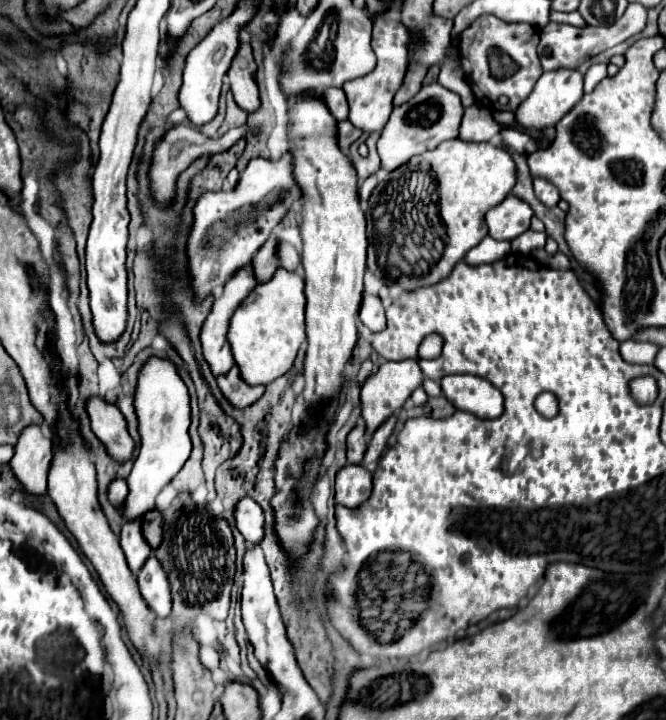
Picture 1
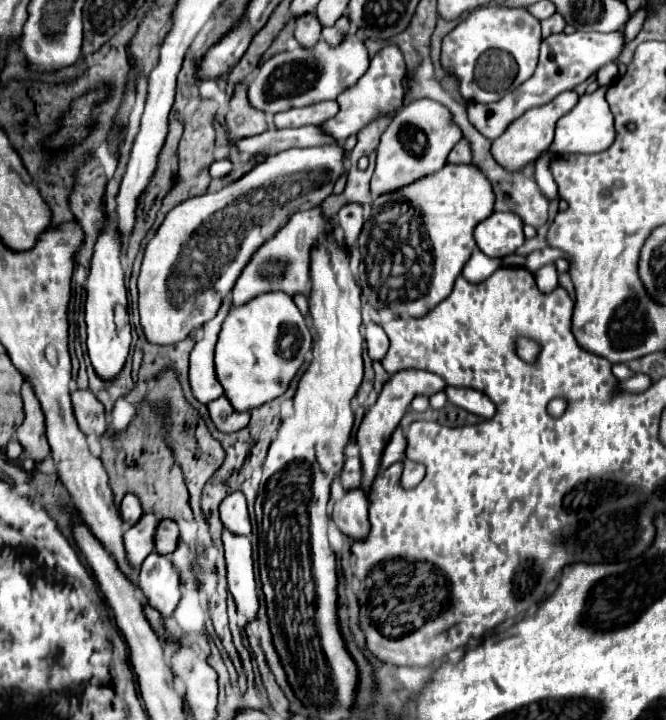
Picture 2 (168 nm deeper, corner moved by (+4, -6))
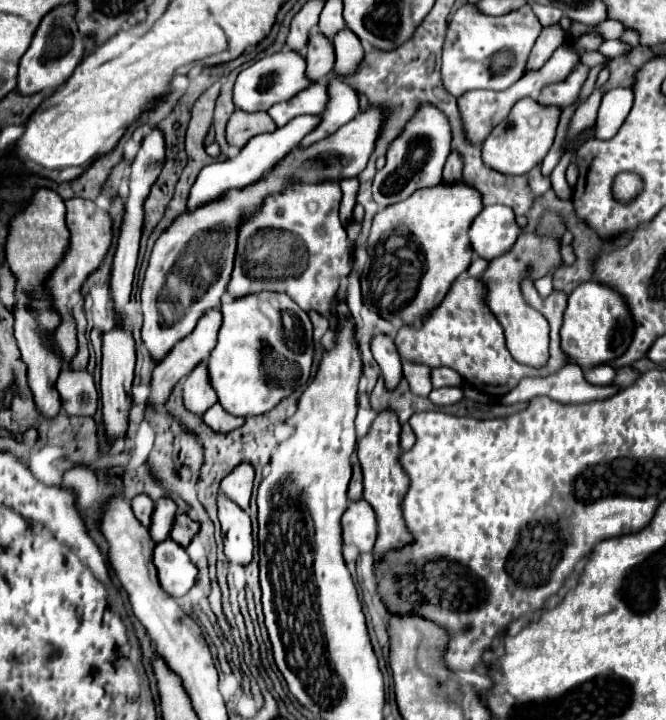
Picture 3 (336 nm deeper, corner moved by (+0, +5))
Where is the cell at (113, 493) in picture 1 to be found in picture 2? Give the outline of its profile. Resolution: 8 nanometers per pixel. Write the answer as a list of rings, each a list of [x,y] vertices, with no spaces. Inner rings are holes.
[[[124,496],[122,504],[120,504],[120,512],[122,512],[122,518],[128,526],[134,526],[140,516],[142,516],[142,508],[140,508],[140,500],[138,496]]]

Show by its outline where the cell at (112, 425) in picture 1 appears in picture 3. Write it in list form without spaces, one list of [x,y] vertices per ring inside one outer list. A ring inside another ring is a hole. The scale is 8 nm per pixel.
[[[62,369],[56,381],[56,389],[62,399],[62,409],[68,415],[94,417],[98,411],[98,391],[88,371]]]

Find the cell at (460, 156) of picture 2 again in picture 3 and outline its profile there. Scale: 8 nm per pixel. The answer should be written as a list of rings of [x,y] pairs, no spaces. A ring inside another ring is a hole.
[[[450,153],[444,165],[444,181],[452,183],[458,181],[460,177],[462,177],[462,157],[458,157],[458,153]]]

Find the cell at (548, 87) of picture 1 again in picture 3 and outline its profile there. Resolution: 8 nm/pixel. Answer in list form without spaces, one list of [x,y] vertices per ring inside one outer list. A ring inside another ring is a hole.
[[[532,97],[520,99],[506,121],[494,127],[494,131],[488,135],[488,139],[482,143],[482,159],[488,167],[504,173],[504,175],[524,175],[536,165],[542,163],[546,153],[550,151],[556,127],[560,121],[562,109],[554,109],[554,105],[542,105]]]

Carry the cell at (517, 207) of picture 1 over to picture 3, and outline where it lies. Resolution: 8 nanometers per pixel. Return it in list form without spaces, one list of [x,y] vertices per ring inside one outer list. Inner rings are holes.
[[[506,205],[484,207],[470,227],[470,243],[474,255],[488,261],[510,251],[518,235],[520,227],[516,223],[514,211],[506,209]]]

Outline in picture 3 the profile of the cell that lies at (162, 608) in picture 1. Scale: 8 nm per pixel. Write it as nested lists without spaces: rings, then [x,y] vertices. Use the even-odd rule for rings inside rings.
[[[166,539],[154,549],[154,567],[158,571],[158,581],[170,597],[186,595],[194,581],[198,569],[190,563],[184,547],[176,545],[172,539]]]

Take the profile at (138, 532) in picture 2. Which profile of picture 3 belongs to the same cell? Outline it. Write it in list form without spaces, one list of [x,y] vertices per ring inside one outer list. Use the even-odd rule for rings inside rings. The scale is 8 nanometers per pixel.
[[[162,497],[154,503],[154,513],[152,513],[152,523],[148,527],[148,533],[152,537],[154,543],[160,543],[168,537],[170,529],[172,529],[172,521],[174,521],[174,513],[176,513],[176,505],[170,497]]]

